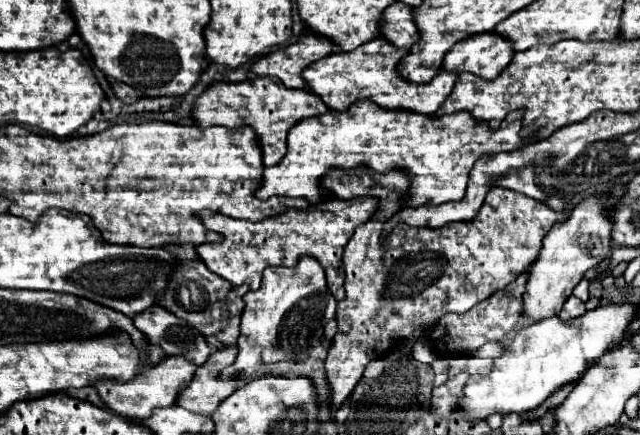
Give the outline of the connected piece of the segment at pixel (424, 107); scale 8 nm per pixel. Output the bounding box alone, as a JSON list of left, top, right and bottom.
[302,38,458,114]

